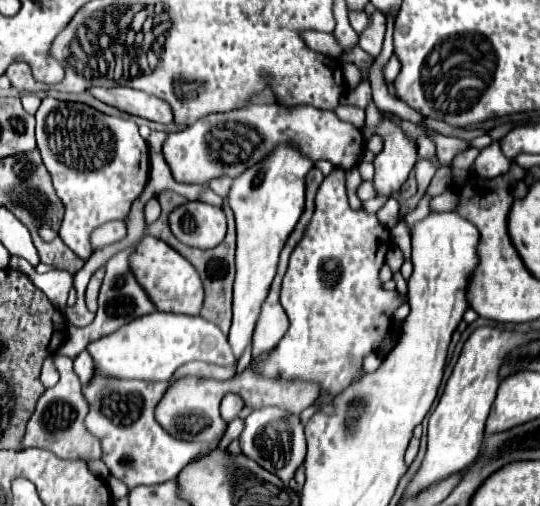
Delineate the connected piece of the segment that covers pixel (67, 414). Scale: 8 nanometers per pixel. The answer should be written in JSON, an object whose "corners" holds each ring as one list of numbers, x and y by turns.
{"corners":[[54,353,53,358,54,364,61,374,61,380,53,388,47,388,41,394,35,412,27,422,27,432,23,436,21,448,43,448,43,450,53,452,55,456,59,456,63,460,101,458,99,440,95,436,91,436,83,424,89,406,81,394,81,382,73,370,73,360,69,356,61,356,59,353]]}

